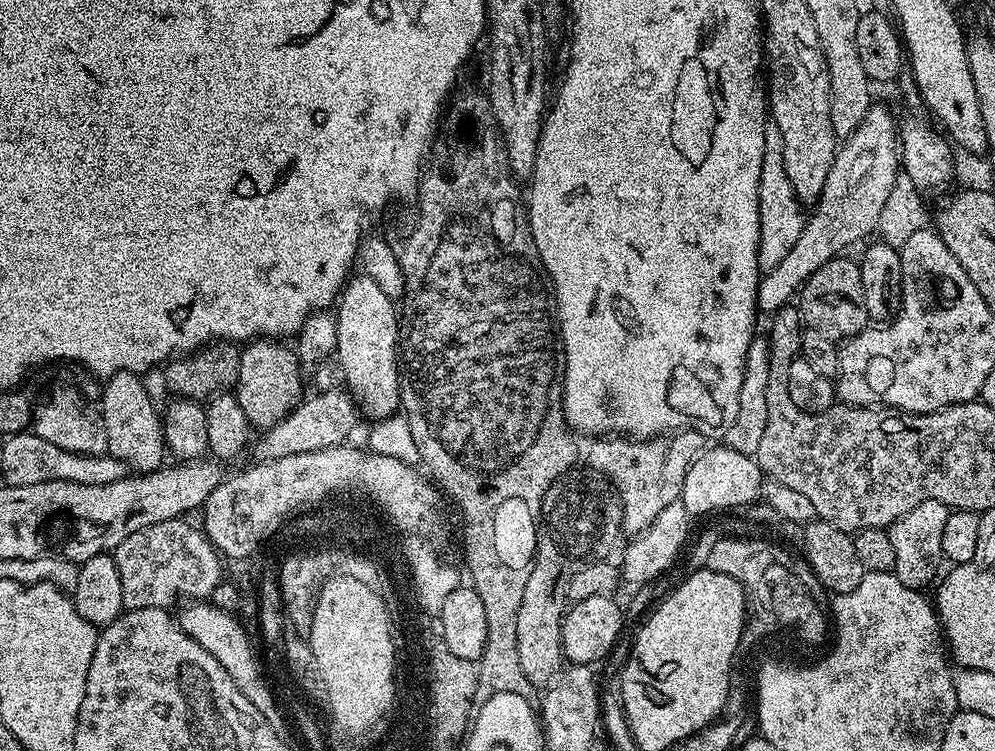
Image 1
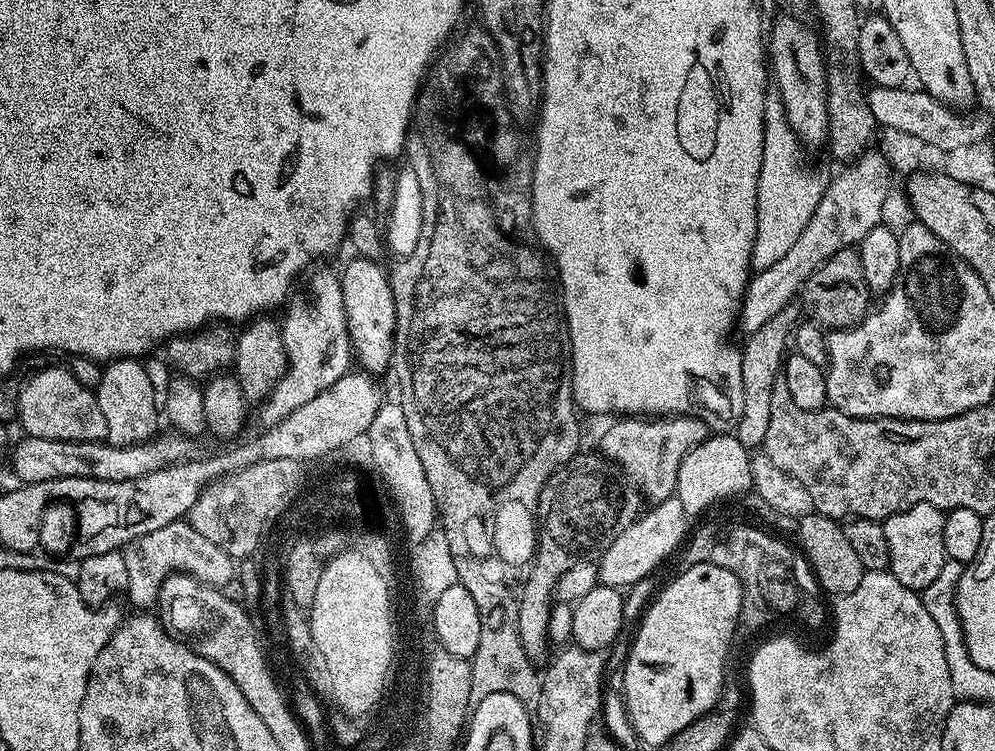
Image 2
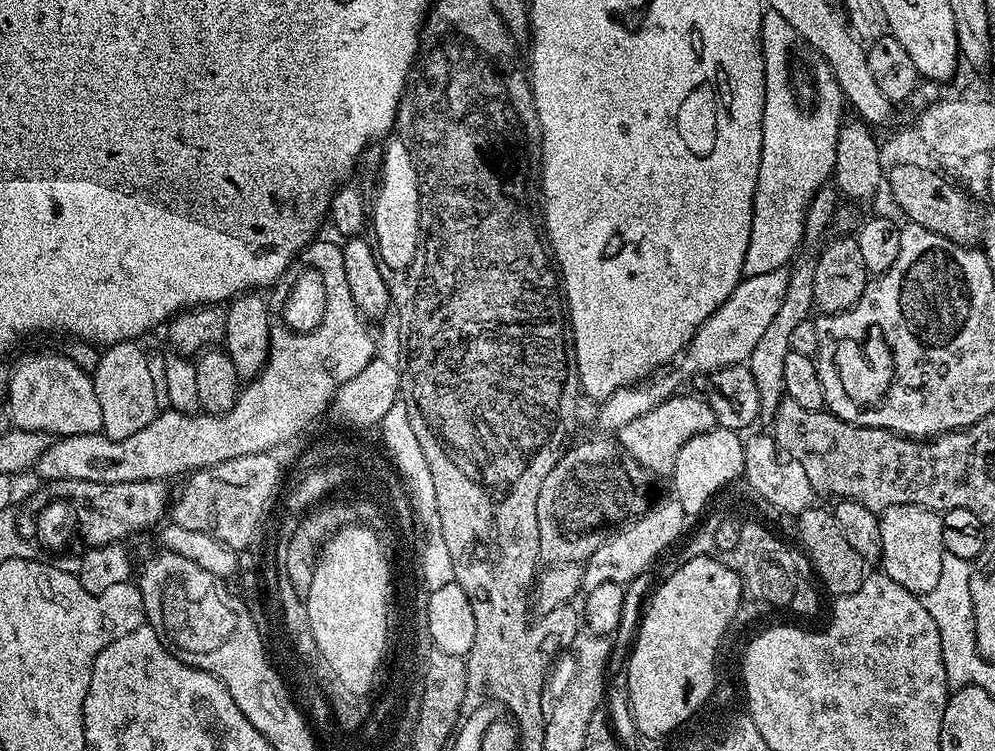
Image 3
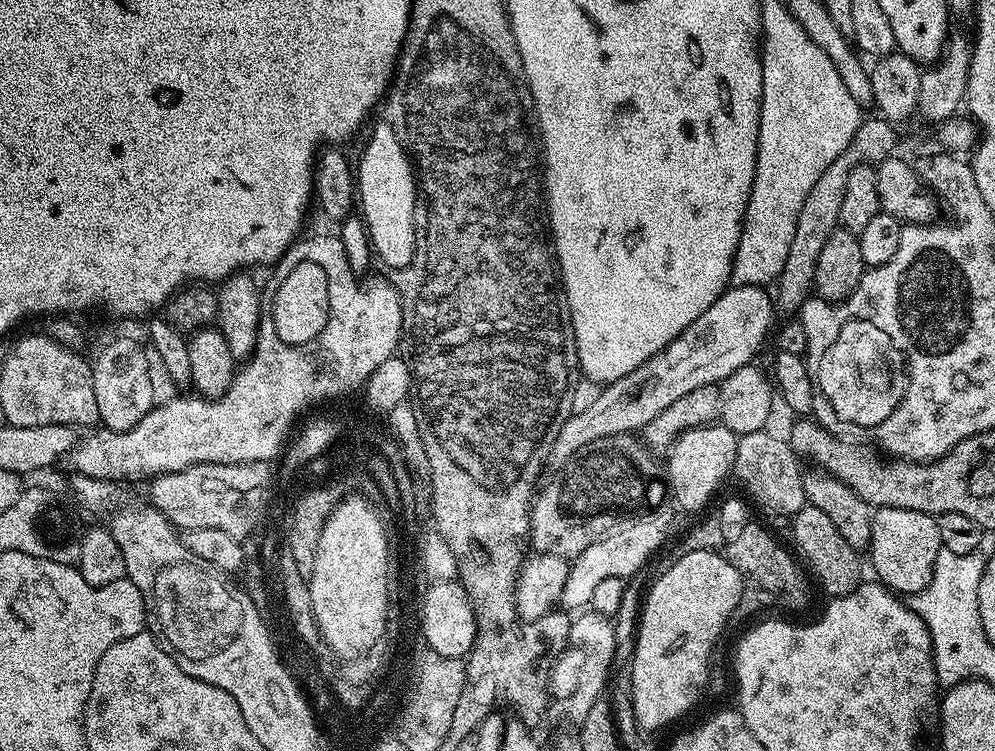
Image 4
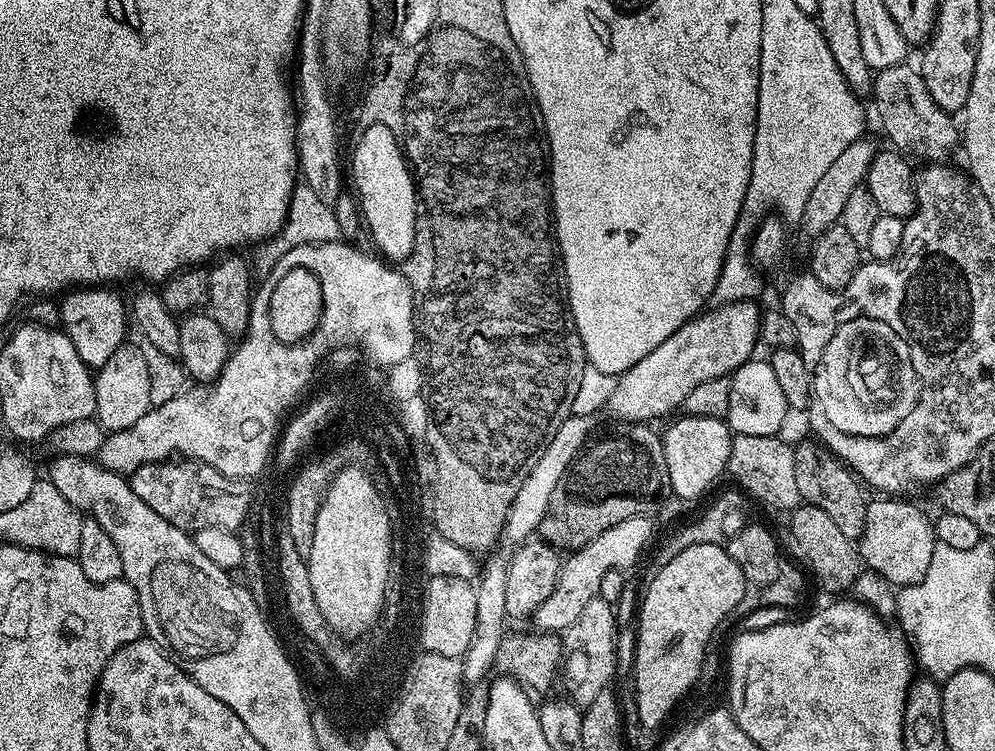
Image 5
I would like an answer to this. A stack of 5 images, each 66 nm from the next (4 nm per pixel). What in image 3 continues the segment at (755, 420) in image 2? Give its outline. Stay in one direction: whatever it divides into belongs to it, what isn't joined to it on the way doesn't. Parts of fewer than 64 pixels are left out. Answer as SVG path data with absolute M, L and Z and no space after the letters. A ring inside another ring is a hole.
M801 251L791 261L788 281L786 282L786 294L782 297L782 306L778 306L778 314L770 321L770 326L750 350L746 366L754 378L754 386L758 386L758 402L760 403L759 419L771 422L776 418L778 406L784 399L784 383L782 382L782 370L786 363L786 354L792 351L790 337L792 331L803 320L809 319L814 312L814 270L816 269L817 253Z

